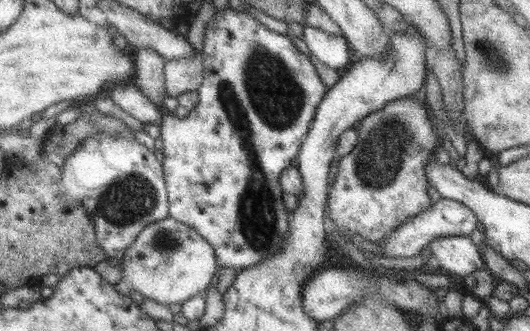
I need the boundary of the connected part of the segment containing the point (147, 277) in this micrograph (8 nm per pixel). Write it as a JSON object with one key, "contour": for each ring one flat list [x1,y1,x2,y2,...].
{"contour":[[169,216,151,222,141,230,120,262,126,284,129,282,144,299,163,305,182,305,186,300,204,294,220,270,214,248,194,228]]}

